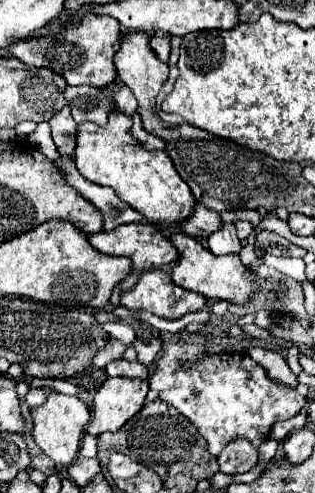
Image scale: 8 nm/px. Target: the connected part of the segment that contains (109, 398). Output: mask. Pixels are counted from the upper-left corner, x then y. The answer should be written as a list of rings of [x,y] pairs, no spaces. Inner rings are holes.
[[[107,379],[95,393],[95,409],[87,433],[101,435],[103,431],[119,431],[135,413],[143,409],[147,391],[147,379]]]

